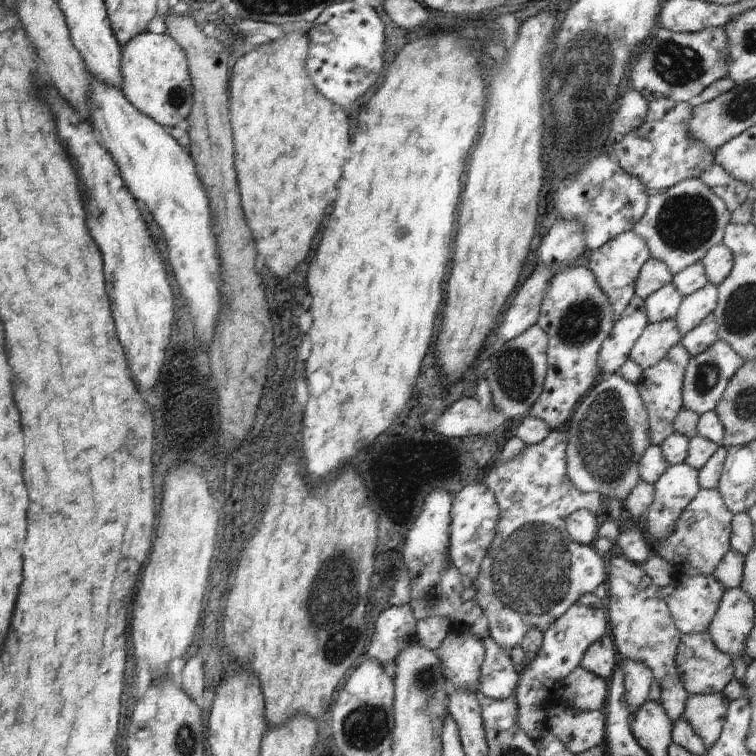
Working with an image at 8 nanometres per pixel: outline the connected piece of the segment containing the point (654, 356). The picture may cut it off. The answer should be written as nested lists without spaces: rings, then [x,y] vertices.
[[[665,320],[658,324],[649,322],[642,336],[634,343],[629,359],[646,370],[666,358],[670,348],[680,342],[680,332],[674,320]]]

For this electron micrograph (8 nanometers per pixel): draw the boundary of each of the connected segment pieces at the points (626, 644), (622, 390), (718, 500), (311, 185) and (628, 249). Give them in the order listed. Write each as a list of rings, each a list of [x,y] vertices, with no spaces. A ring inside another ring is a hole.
[[[610,556],[606,561],[608,596],[605,603],[609,621],[608,632],[619,658],[641,661],[652,670],[653,678],[660,680],[662,692],[659,704],[674,724],[683,716],[689,696],[675,664],[677,647],[683,635],[674,625],[665,602],[663,587],[656,586],[640,566],[624,560],[622,556]]]
[[[614,373],[601,377],[593,385],[564,427],[568,435],[568,478],[580,492],[600,492],[604,509],[597,513],[601,518],[607,516],[606,508],[611,500],[624,502],[640,482],[638,462],[651,445],[648,424],[636,385]]]
[[[717,488],[700,489],[694,500],[676,518],[674,530],[668,536],[652,542],[653,552],[664,557],[671,565],[675,575],[712,576],[724,554],[731,549],[730,534],[733,514],[726,508]]]
[[[305,31],[288,32],[282,38],[260,44],[258,50],[246,52],[238,58],[228,86],[229,116],[236,144],[234,168],[238,172],[242,208],[256,250],[276,280],[284,280],[308,258],[314,236],[318,234],[322,220],[326,220],[330,204],[338,198],[336,182],[342,176],[340,168],[352,154],[348,112],[326,100],[306,72],[308,43]]]
[[[632,230],[623,232],[620,236],[606,241],[606,244],[590,252],[586,267],[590,268],[590,272],[594,274],[600,290],[610,300],[610,306],[612,306],[614,314],[621,315],[630,304],[630,300],[634,298],[635,280],[638,278],[642,265],[650,257],[650,250],[646,246],[646,242]]]

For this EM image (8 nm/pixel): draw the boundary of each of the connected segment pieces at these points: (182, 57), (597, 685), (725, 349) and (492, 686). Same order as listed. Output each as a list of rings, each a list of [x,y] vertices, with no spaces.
[[[147,30],[122,45],[121,49],[121,92],[130,104],[163,128],[176,127],[187,118],[193,104],[192,80],[186,53],[176,40],[168,34],[157,35]]]
[[[579,665],[564,678],[556,694],[557,700],[582,711],[604,710],[609,690],[608,681]]]
[[[720,339],[706,348],[702,354],[691,356],[690,362],[684,370],[684,382],[682,384],[683,408],[688,408],[688,410],[692,410],[699,415],[714,411],[717,404],[722,400],[723,392],[732,377],[744,366],[744,361],[730,348],[727,342]]]
[[[490,636],[481,642],[485,656],[480,670],[479,692],[490,699],[505,700],[515,692],[519,684],[519,667],[511,660],[509,653]]]

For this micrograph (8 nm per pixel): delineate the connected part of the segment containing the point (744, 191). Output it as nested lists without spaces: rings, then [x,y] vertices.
[[[716,163],[712,164],[706,172],[702,172],[699,179],[726,204],[726,208],[731,213],[746,202],[748,192],[752,188],[751,183],[740,182],[732,178],[725,168]]]

